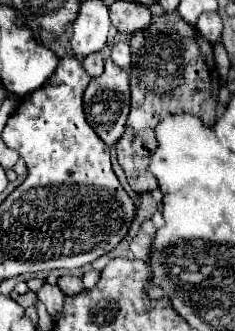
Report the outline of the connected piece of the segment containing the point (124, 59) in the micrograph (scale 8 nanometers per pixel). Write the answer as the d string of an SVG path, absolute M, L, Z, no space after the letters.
M117 42L111 50L111 60L123 68L123 70L129 70L131 68L131 52L129 52L129 44L127 42Z

